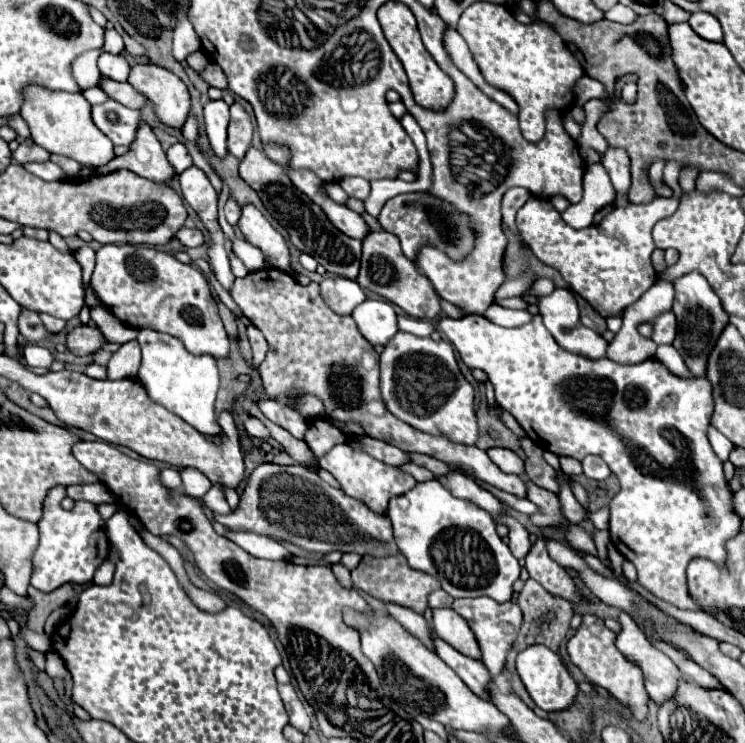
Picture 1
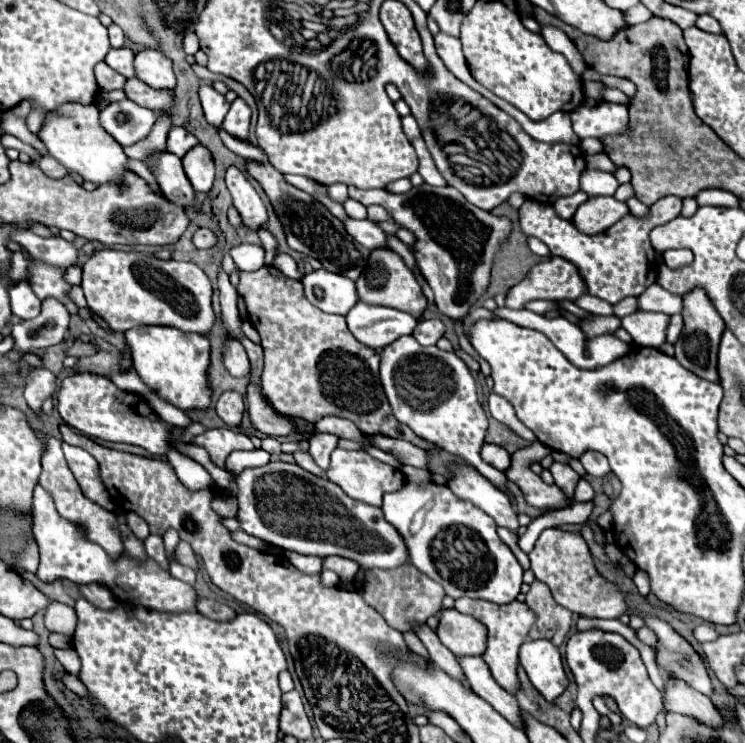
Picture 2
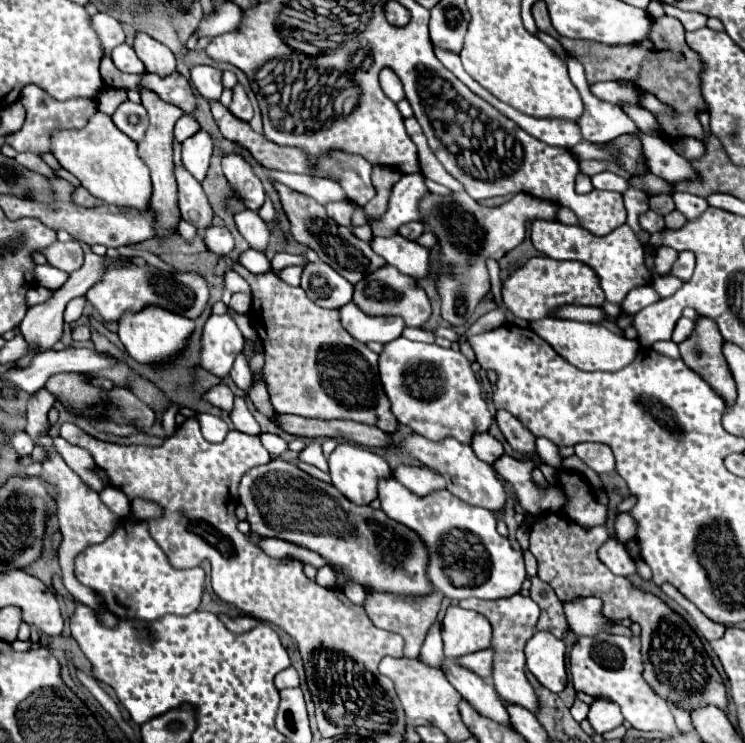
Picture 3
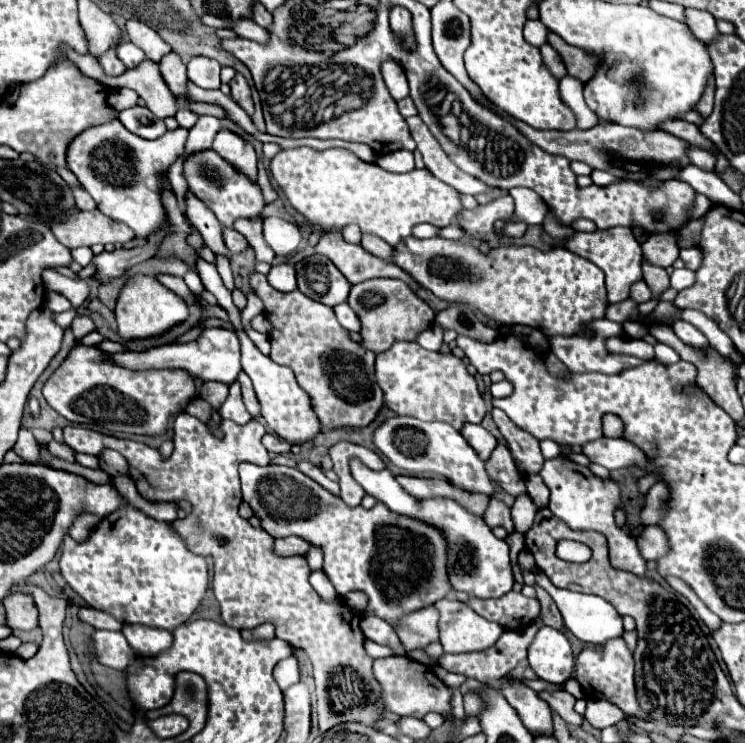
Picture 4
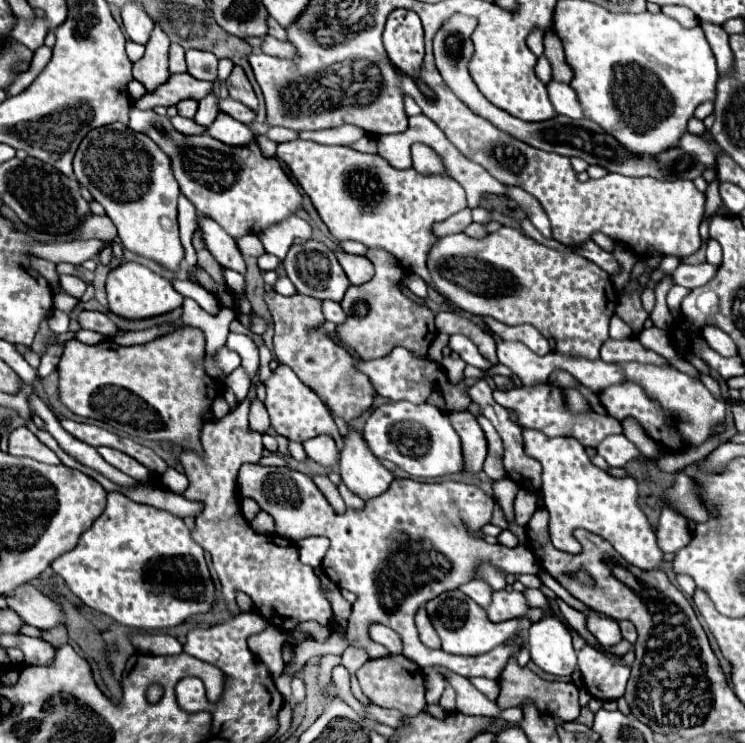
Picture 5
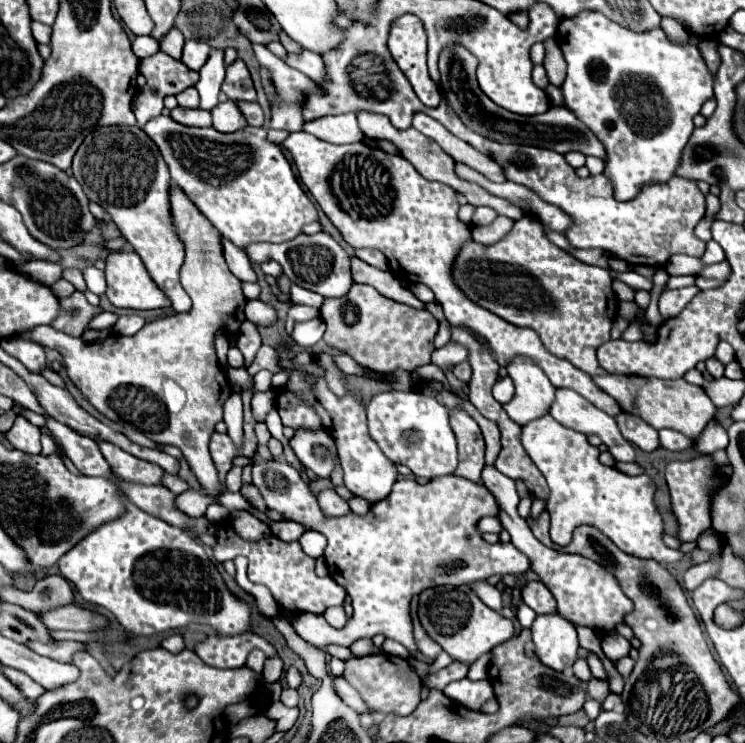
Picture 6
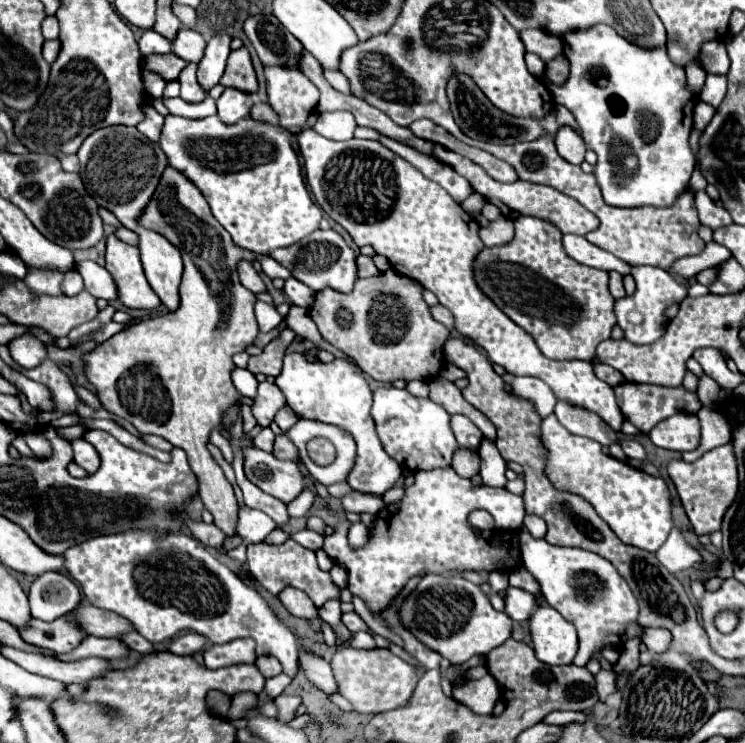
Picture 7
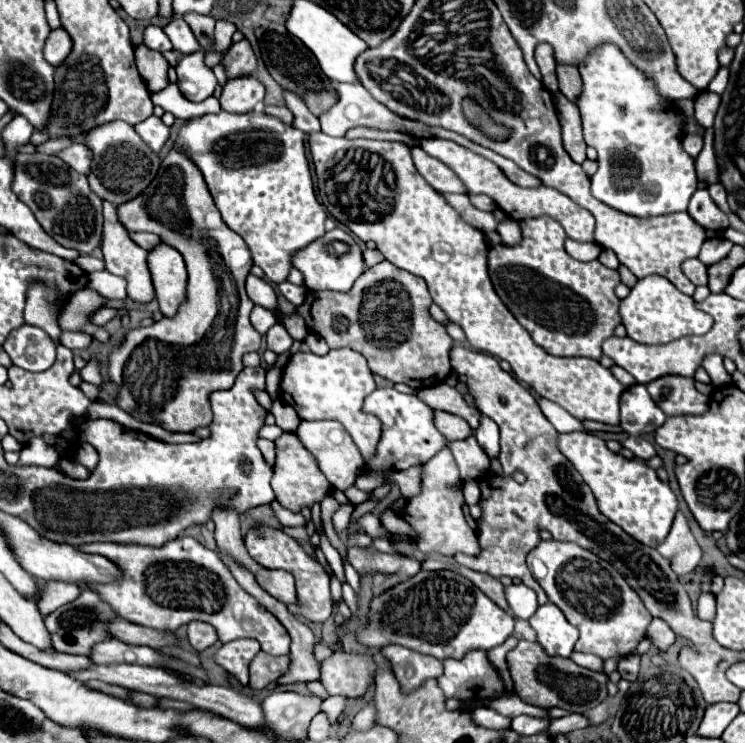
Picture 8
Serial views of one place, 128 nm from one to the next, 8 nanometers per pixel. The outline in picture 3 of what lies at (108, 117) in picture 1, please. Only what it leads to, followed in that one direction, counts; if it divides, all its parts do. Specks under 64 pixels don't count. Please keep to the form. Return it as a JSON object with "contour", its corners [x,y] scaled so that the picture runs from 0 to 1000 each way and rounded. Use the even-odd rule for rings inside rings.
{"contour":[[[174,135],[164,137],[156,151],[150,153],[150,164],[161,178],[166,178],[172,186],[188,191],[193,186],[193,178],[199,172],[199,151],[191,140],[180,140]]]}

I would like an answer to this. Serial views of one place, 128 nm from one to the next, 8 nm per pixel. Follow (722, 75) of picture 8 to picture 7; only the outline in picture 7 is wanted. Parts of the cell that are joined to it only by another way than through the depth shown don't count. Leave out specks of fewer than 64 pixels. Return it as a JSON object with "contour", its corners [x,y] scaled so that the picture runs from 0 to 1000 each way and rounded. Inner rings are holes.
{"contour":[[[953,100],[948,105],[948,113],[945,113],[942,124],[940,124],[940,135],[953,140],[956,145],[964,145],[972,129],[974,129],[974,102]]]}

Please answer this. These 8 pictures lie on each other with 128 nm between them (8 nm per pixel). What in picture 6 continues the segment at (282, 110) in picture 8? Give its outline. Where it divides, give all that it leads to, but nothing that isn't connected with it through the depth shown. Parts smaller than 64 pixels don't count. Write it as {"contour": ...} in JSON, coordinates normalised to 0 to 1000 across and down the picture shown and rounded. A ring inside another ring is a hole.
{"contour":[[[319,137],[319,145],[336,170],[352,170],[354,153],[352,153],[352,145],[346,137]]]}

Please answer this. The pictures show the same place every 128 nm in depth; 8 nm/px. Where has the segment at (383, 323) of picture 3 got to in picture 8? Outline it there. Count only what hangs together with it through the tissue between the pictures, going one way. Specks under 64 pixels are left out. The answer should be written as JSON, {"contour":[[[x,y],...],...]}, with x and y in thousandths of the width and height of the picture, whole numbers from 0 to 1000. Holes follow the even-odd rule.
{"contour":[[[379,380],[379,382],[373,382],[373,388],[395,412],[403,412],[411,401],[411,388],[408,385],[397,385],[392,380]]]}

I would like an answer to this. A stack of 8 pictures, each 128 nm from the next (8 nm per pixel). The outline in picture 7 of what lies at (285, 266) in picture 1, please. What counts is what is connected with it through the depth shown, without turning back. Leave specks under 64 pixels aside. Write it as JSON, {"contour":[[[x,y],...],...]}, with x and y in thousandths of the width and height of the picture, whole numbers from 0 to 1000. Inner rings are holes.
{"contour":[[[303,118],[301,127],[290,135],[293,156],[303,167],[317,167],[319,162],[330,159],[336,153],[338,140],[341,140],[341,132],[336,127],[314,121],[314,118]]]}

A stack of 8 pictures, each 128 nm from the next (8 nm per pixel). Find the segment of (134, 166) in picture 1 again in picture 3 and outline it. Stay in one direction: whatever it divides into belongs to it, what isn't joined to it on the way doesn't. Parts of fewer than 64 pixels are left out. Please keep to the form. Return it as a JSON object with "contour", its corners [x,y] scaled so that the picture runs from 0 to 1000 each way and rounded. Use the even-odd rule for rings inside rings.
{"contour":[[[244,223],[234,226],[234,237],[239,248],[239,280],[244,285],[244,293],[260,301],[266,310],[285,304],[287,285],[271,256],[271,248]]]}

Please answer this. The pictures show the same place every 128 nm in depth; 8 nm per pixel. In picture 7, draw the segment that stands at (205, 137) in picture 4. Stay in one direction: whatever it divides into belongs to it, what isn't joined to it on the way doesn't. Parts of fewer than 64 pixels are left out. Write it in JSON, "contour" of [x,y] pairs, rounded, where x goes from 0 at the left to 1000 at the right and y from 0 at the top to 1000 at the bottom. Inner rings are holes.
{"contour":[[[287,48],[279,57],[277,73],[266,86],[266,113],[274,118],[274,124],[282,124],[295,110],[306,73],[309,73],[309,48]]]}

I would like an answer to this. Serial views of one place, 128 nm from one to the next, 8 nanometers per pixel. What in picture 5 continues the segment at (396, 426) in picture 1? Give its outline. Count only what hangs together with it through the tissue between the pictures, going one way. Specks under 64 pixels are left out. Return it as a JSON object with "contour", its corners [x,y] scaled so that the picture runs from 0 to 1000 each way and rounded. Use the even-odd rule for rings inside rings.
{"contour":[[[368,390],[354,396],[354,404],[360,409],[360,417],[368,431],[368,476],[376,490],[389,493],[397,506],[419,522],[432,541],[440,546],[440,552],[459,563],[459,565],[475,565],[486,560],[502,541],[505,525],[494,506],[489,506],[478,495],[481,479],[472,479],[459,463],[443,452],[432,436],[438,433],[430,404],[416,401],[416,398],[376,398]],[[424,587],[413,595],[408,595],[408,606],[413,611],[413,616],[419,616],[421,622],[448,630],[451,627],[451,598],[446,592],[446,587]]]}

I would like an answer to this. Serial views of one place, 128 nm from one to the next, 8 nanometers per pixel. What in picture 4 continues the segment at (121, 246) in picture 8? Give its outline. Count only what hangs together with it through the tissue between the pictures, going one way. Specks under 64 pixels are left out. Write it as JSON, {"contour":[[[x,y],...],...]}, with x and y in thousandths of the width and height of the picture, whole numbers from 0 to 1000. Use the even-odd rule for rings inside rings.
{"contour":[[[180,371],[161,393],[161,401],[156,409],[158,450],[166,458],[193,458],[193,455],[217,452],[231,439],[244,436],[250,428],[252,428],[250,406],[201,371]]]}

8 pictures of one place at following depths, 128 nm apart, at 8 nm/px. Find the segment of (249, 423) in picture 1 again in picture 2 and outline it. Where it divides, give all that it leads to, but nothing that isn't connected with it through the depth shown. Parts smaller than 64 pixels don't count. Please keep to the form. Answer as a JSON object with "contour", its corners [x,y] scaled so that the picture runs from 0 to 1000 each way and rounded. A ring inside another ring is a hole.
{"contour":[[[338,517],[333,520],[333,560],[336,560],[336,571],[341,579],[357,584],[357,587],[389,587],[395,584],[395,573],[389,571],[387,563],[376,560],[370,552],[365,552],[357,538],[352,536],[352,530],[346,528],[346,522],[341,522]]]}

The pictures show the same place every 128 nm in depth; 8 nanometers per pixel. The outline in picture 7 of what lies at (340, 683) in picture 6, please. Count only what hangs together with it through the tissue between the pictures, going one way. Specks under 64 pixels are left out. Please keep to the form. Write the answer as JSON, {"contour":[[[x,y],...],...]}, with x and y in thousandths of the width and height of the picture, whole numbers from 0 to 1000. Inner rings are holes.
{"contour":[[[405,878],[403,896],[408,899],[413,915],[419,915],[432,931],[438,931],[440,937],[454,934],[454,921],[451,921],[451,913],[446,907],[446,896],[440,891],[435,891],[432,886],[427,886],[416,878]]]}

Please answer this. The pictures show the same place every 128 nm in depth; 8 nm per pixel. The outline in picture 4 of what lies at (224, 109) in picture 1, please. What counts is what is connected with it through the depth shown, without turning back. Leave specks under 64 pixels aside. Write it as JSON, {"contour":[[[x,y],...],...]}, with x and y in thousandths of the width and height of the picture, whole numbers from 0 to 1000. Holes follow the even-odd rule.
{"contour":[[[263,75],[252,86],[252,108],[274,121],[295,118],[295,86],[274,75]]]}

